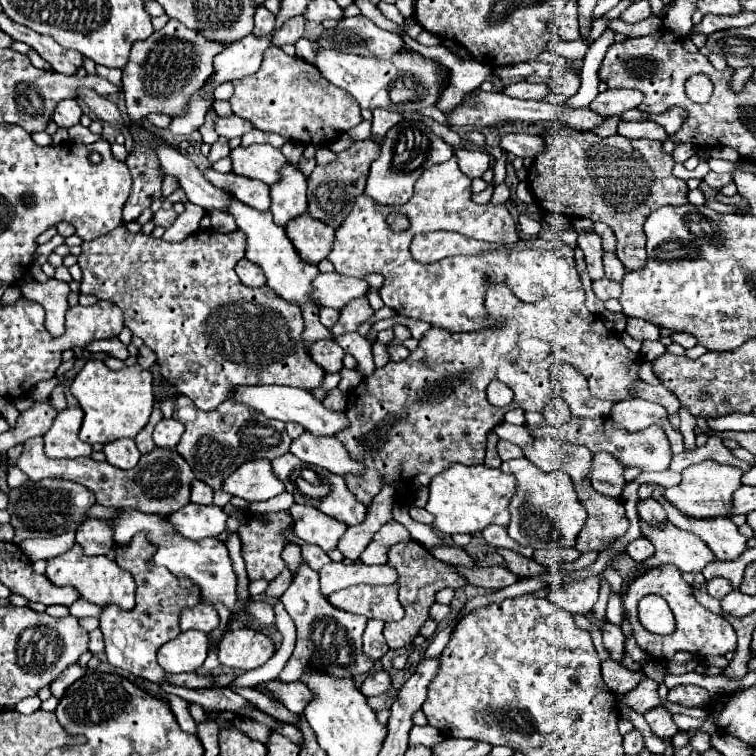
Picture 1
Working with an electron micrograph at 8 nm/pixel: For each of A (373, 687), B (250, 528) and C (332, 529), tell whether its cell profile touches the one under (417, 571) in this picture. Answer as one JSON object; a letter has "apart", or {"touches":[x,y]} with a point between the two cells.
{"A":"apart","B":"apart","C":"apart"}

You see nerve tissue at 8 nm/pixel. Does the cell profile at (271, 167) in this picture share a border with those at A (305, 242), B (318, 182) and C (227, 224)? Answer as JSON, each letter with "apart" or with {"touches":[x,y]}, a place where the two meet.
{"A":"apart","B":"apart","C":"apart"}

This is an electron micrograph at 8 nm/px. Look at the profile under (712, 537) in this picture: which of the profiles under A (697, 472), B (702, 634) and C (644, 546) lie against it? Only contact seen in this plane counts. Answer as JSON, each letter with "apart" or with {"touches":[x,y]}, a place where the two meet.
{"A":{"touches":[689,513]},"B":"apart","C":"apart"}

